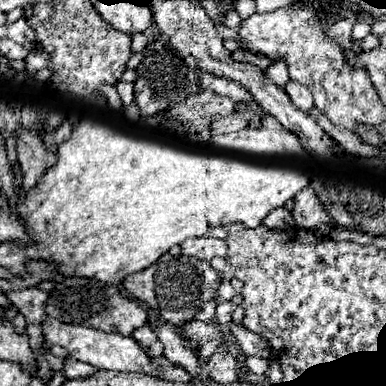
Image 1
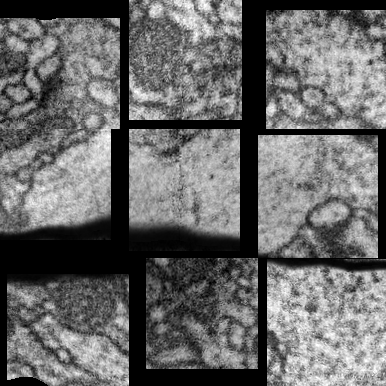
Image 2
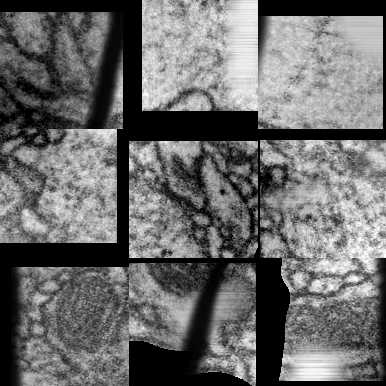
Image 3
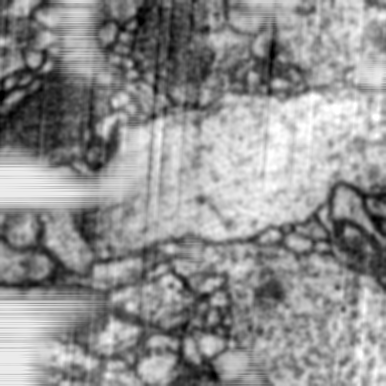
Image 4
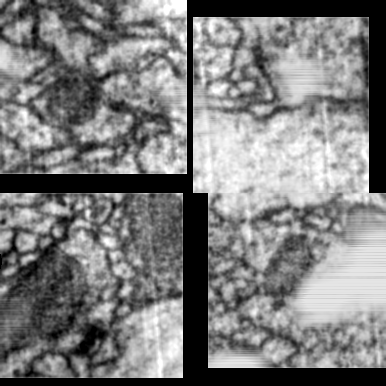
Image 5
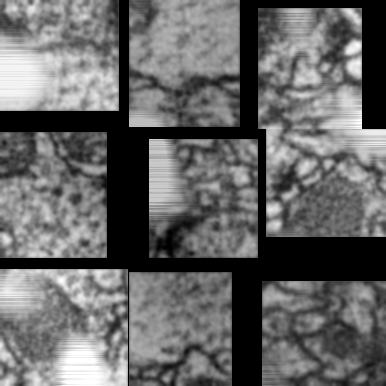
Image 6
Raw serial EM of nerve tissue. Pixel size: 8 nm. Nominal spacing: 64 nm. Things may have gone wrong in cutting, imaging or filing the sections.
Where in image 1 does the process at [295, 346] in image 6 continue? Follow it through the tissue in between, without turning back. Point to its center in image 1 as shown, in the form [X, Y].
[105, 351]

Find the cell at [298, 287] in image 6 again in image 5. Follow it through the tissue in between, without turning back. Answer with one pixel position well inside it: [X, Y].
[22, 32]

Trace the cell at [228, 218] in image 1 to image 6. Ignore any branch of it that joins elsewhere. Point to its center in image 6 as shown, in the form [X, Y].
[148, 287]

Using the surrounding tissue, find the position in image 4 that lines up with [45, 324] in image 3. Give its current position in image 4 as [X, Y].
[142, 71]

